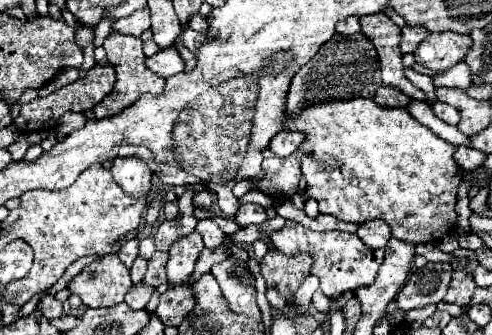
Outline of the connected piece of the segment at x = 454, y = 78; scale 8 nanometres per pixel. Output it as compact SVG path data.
M465 61L453 65L447 71L435 73L433 75L433 85L435 87L459 87L459 89L467 89L471 87L471 69L467 69Z

